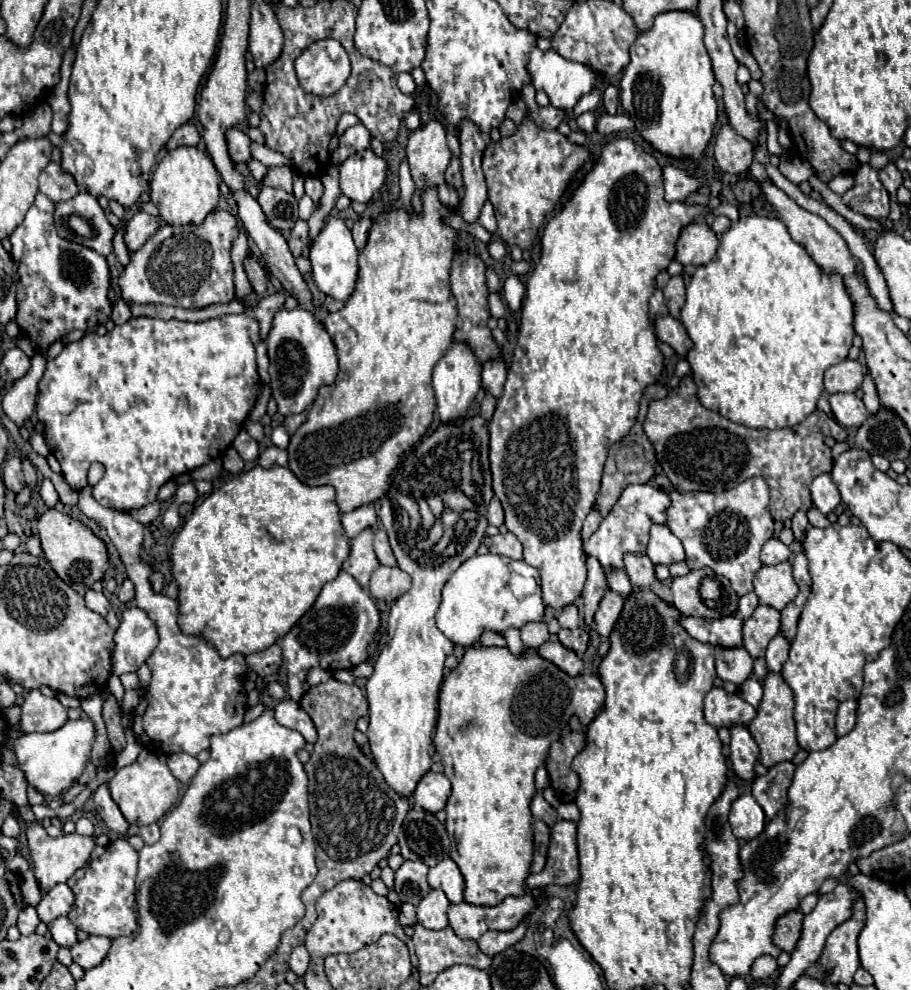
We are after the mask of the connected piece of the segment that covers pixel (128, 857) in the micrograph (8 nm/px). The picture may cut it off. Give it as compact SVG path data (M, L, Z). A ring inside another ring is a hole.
M118 837L108 843L108 851L94 859L86 877L82 877L74 887L76 901L68 913L68 919L82 931L90 935L104 935L104 937L120 937L130 935L136 931L136 911L134 911L134 895L136 895L136 869L138 869L138 853L136 849L124 839Z

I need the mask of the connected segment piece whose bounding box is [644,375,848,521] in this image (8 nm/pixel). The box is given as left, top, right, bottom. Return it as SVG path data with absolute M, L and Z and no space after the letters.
M690 375L680 379L680 385L660 401L652 401L648 407L648 415L644 421L644 431L654 445L656 459L662 465L662 471L670 479L676 491L690 493L690 491L708 491L708 493L720 493L726 489L732 489L746 481L748 477L762 477L770 487L770 513L776 521L788 521L794 517L796 511L808 511L812 507L810 497L810 483L814 475L818 473L830 473L832 471L832 455L830 447L826 445L824 433L842 433L842 439L846 439L844 427L836 423L836 419L828 417L826 413L812 413L802 423L794 427L784 429L750 429L738 423L732 423L730 419L706 409L700 405L696 397L696 385Z

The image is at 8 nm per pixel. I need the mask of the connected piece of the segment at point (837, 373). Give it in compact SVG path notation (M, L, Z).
M844 359L838 365L832 365L824 373L824 389L832 393L854 393L862 385L862 365L852 359Z

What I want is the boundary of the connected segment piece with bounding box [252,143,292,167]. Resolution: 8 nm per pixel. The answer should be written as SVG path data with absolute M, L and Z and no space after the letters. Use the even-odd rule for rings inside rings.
M252 143L252 159L258 159L264 165L286 165L286 167L292 167L292 159L288 159L286 155L280 155L278 151L272 151L266 145Z

